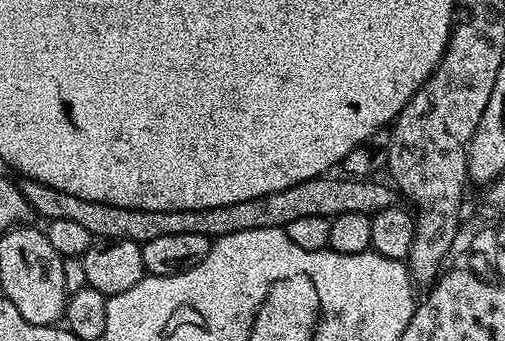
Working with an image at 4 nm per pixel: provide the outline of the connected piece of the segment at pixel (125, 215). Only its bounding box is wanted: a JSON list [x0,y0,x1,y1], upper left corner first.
[21,174,397,246]

